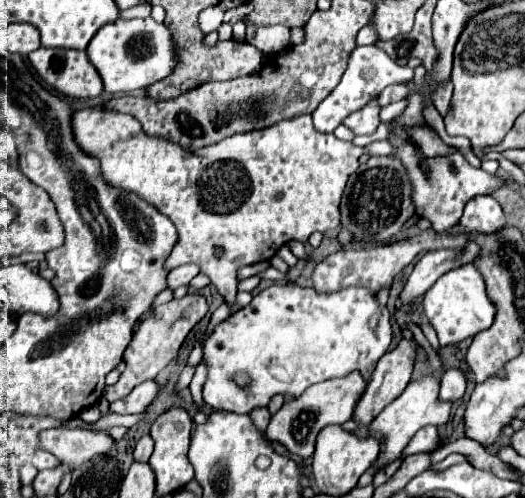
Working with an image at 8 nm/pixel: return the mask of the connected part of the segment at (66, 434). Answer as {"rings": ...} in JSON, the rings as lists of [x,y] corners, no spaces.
{"rings":[[[55,427],[39,433],[41,447],[53,453],[59,461],[81,465],[95,455],[107,453],[113,447],[113,439],[105,433],[93,433],[87,429]]]}

